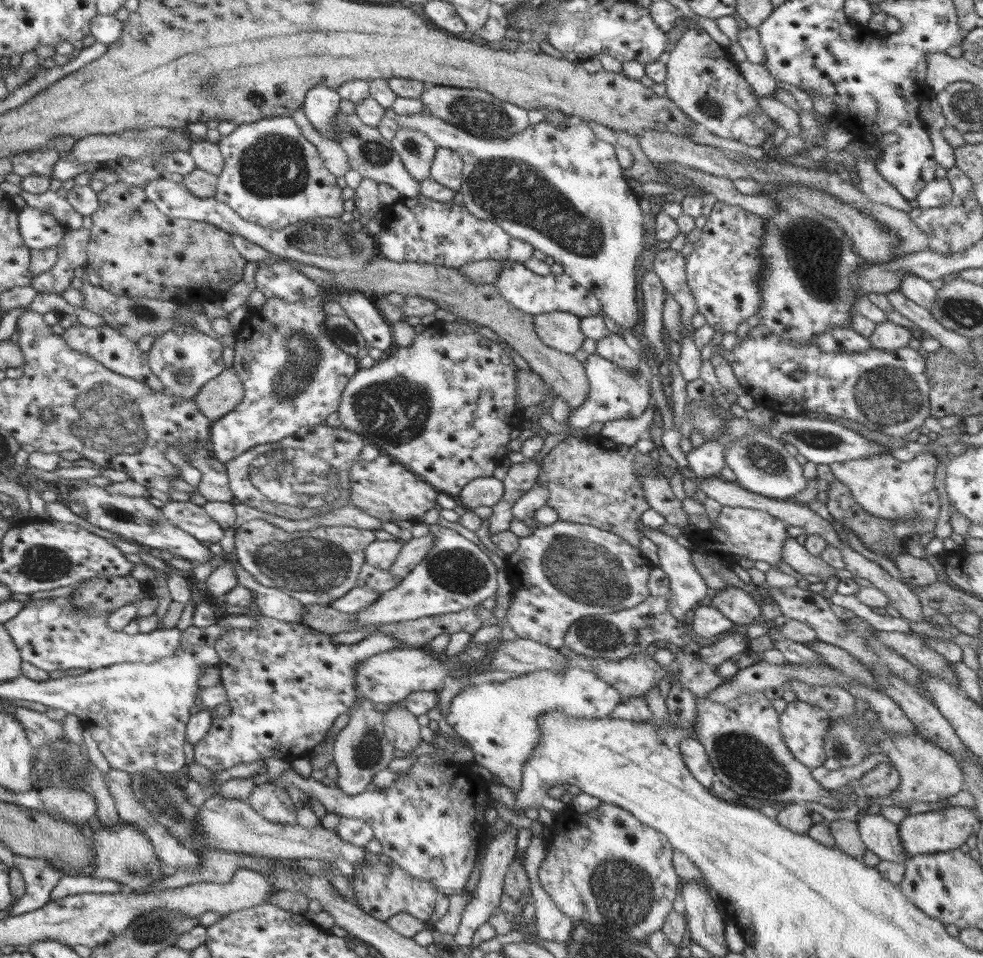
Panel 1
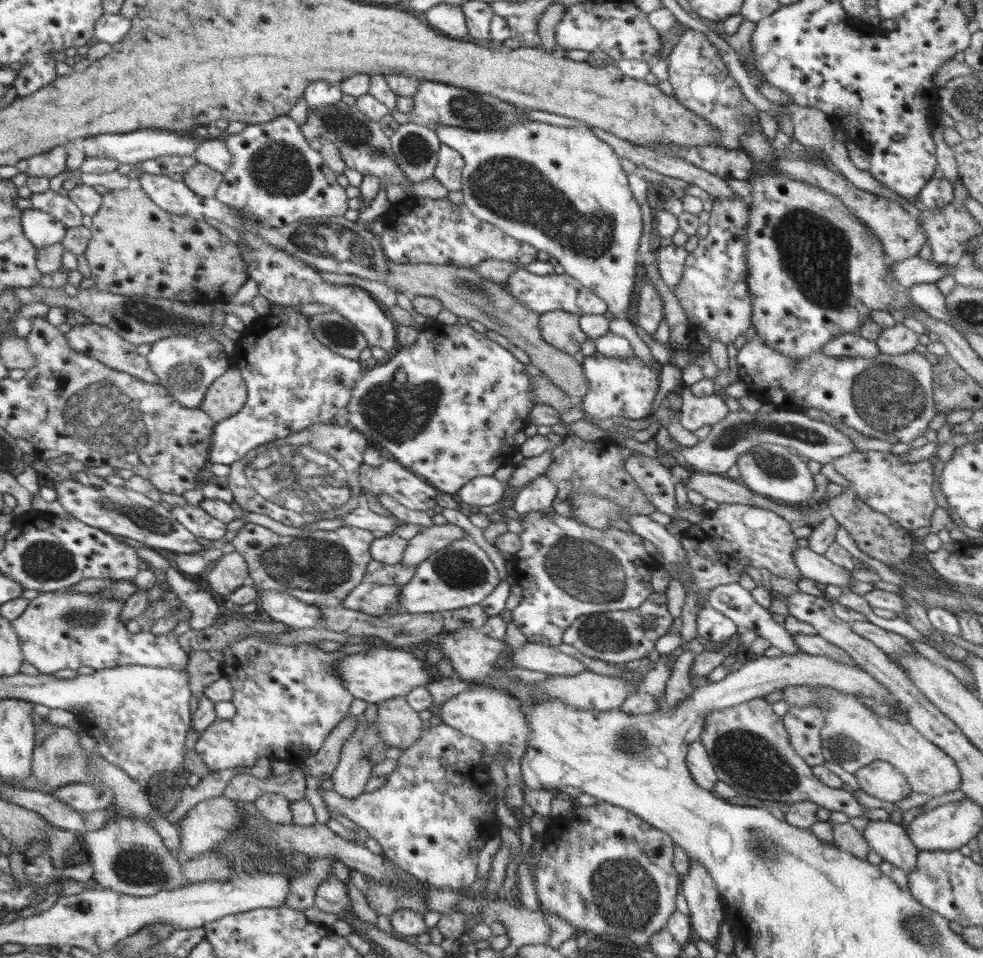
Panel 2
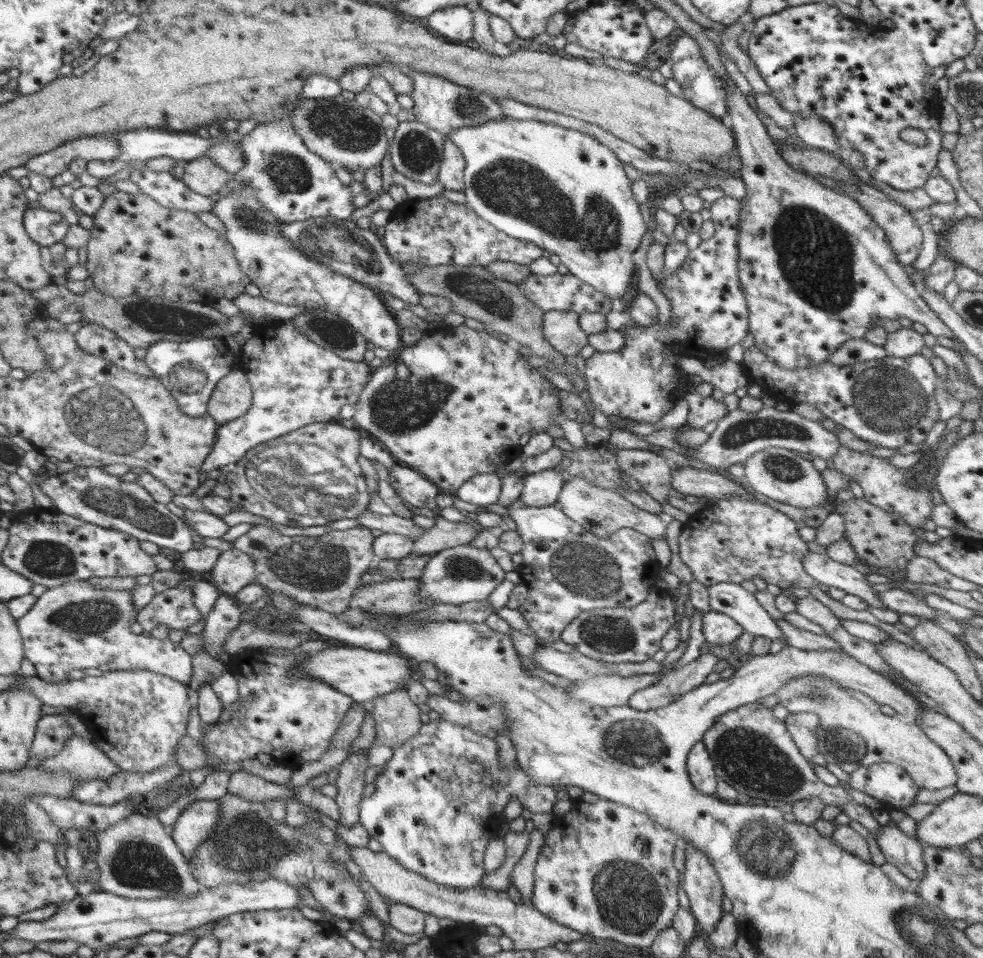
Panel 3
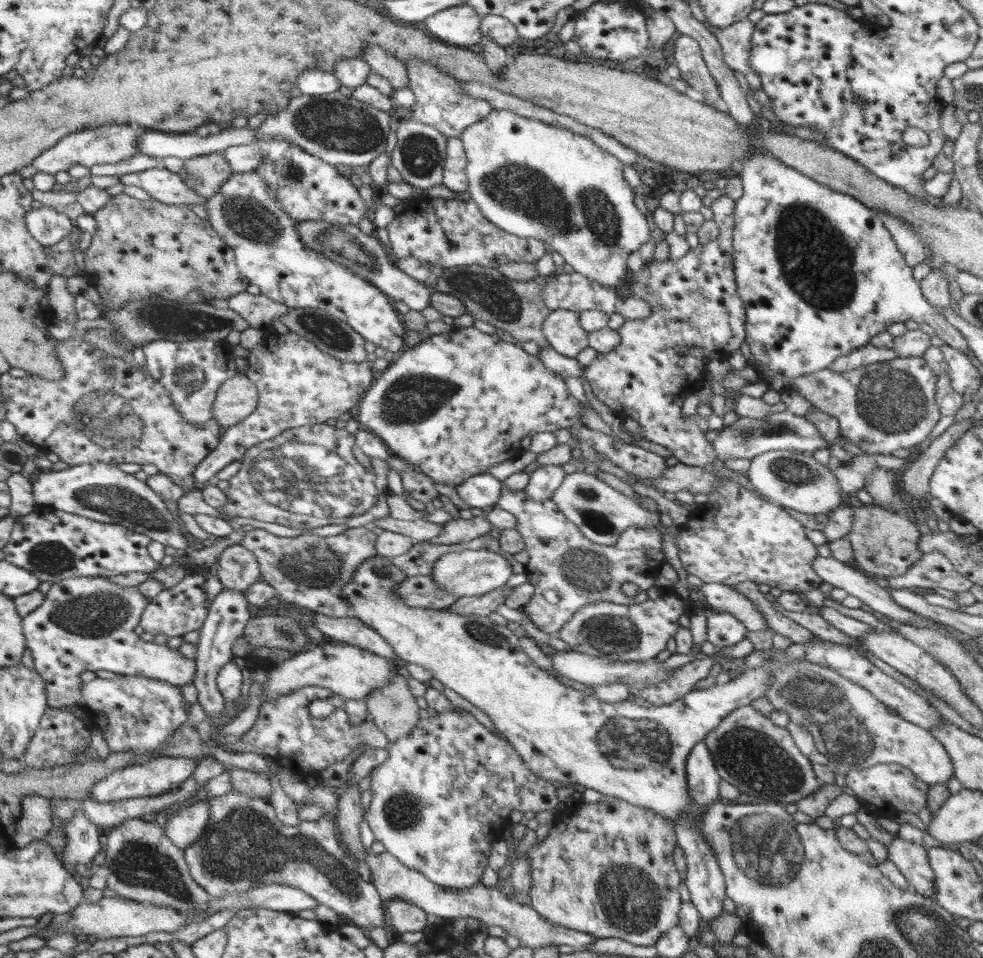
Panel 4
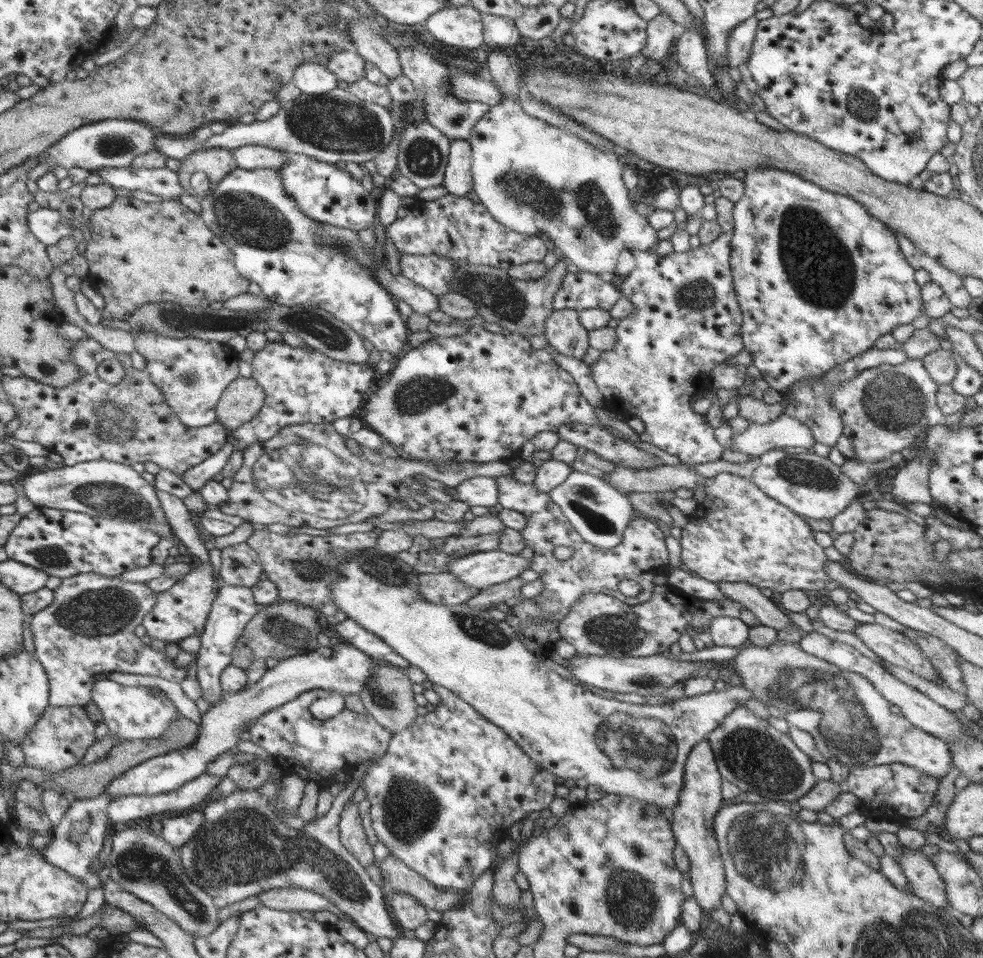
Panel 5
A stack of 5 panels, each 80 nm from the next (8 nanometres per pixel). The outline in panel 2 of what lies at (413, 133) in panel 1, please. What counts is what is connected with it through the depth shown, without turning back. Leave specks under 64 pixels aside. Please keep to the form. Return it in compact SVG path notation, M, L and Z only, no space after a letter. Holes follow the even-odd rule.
M404 123L389 139L398 168L408 180L426 182L433 178L442 145L434 129L418 123Z

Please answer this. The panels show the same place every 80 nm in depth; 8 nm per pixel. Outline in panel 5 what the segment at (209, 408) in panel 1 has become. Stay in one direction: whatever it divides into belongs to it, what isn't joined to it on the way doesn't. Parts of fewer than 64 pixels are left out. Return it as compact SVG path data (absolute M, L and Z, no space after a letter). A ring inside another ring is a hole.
M252 378L233 380L221 394L216 405L219 423L236 430L252 420L265 404L264 389Z

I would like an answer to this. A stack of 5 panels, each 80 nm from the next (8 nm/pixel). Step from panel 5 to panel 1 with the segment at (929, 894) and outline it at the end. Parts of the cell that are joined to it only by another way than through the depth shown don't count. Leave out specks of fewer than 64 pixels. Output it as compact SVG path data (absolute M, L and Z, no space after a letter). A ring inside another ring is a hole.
M868 814L856 822L860 838L868 851L873 852L880 860L888 860L905 865L909 861L903 847L895 822L888 821L882 815Z

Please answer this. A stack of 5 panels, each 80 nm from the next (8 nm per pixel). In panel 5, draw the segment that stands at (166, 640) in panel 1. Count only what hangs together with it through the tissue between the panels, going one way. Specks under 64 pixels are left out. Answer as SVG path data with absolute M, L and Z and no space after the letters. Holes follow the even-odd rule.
M95 573L78 574L63 579L54 590L54 600L40 612L32 615L30 625L32 640L36 648L35 657L42 665L49 680L49 704L52 706L85 707L91 701L91 676L108 672L149 674L166 680L181 682L186 676L187 666L176 666L171 660L152 647L147 646L135 634L136 626L142 624L144 615L156 604L156 593L146 583L124 582L118 576L108 578Z

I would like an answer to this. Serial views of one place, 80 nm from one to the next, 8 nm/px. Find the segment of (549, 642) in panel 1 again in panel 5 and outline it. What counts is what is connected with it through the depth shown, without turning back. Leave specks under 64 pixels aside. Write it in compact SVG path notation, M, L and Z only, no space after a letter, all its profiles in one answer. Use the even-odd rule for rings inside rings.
M514 475L496 477L499 492L498 508L506 508L520 512L526 516L526 526L521 534L527 546L532 548L534 557L530 562L530 570L540 574L544 590L534 599L543 612L543 617L560 622L577 603L577 600L588 591L603 592L617 598L627 605L636 605L650 600L654 588L653 579L670 567L670 554L665 544L667 531L641 514L637 514L626 526L622 541L613 548L599 548L585 542L570 525L561 509L549 496L535 489L534 483L524 484L516 481ZM565 546L574 550L574 555L566 561L557 560L554 550ZM623 580L637 582L642 591L634 597L628 597L618 590Z

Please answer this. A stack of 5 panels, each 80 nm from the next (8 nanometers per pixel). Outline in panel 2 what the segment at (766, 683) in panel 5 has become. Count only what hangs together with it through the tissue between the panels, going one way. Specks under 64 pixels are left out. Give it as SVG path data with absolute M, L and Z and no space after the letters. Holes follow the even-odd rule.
M787 686L782 690L782 698L789 706L814 706L823 711L825 716L824 730L822 730L822 748L826 748L832 756L834 763L840 764L846 772L854 773L859 768L874 762L875 760L884 761L895 766L906 778L908 786L910 786L910 794L912 792L924 793L927 798L934 796L942 796L949 792L959 790L961 779L960 771L957 764L943 750L940 750L935 744L926 740L909 722L899 723L890 717L877 715L870 707L866 707L859 699L858 695L843 693L835 688L830 687L811 687ZM821 698L823 702L820 706L816 706L815 700Z

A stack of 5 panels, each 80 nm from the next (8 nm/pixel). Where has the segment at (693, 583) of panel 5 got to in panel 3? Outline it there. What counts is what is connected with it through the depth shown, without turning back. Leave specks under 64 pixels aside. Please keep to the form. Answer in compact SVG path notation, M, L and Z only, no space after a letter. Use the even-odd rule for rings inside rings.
M719 583L710 586L708 594L711 610L727 614L743 628L744 632L788 646L780 627L758 603L754 593L736 584Z

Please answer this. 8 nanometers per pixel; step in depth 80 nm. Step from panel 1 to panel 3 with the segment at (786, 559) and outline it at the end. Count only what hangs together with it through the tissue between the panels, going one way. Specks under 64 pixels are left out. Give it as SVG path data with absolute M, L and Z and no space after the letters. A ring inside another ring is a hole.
M808 552L802 561L802 566L816 585L838 588L851 594L853 598L864 600L869 607L885 609L884 603L877 595L878 592L870 588L864 569L850 568L835 562L826 554L814 554L814 552Z

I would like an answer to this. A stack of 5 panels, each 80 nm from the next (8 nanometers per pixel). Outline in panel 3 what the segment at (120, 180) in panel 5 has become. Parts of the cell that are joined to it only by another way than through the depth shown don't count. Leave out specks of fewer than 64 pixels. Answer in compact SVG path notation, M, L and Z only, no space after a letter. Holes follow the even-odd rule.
M147 167L134 169L128 177L139 190L167 209L193 212L211 212L215 201L188 188L168 172L153 172Z

